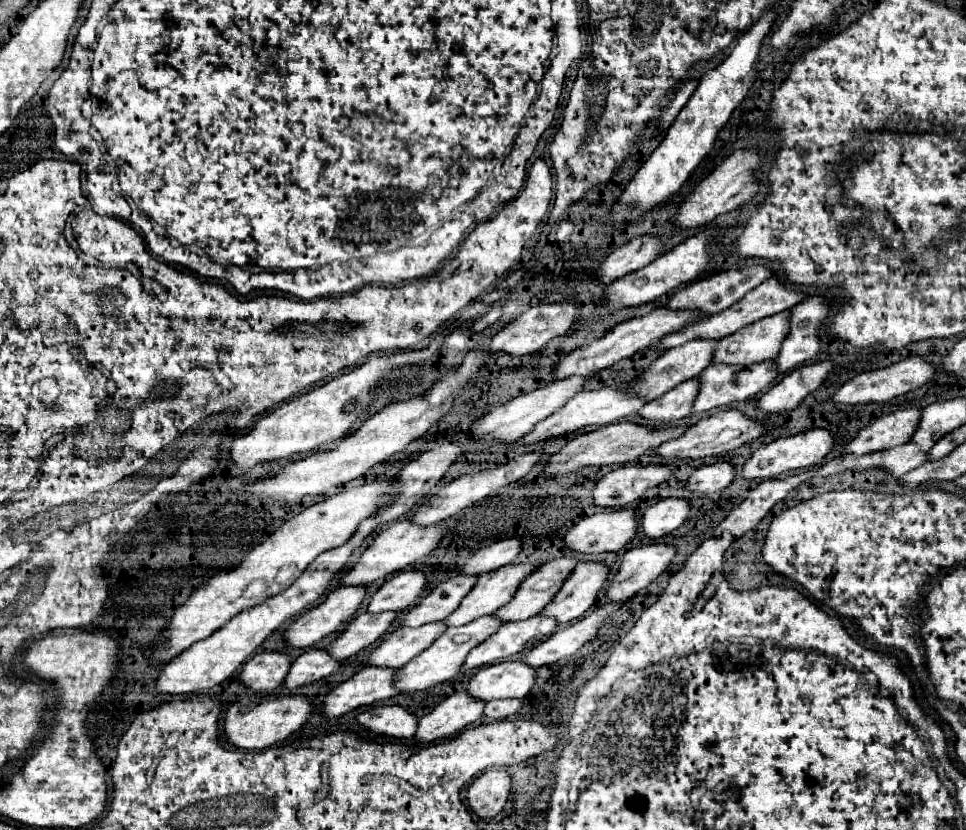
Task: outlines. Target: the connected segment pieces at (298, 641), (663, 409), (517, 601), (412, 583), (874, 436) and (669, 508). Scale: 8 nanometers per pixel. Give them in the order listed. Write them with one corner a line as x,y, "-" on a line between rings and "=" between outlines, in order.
336,588
324,602
296,618
284,632
284,644
290,648
310,648
324,636
338,632
338,626
356,616
366,588
=
686,380
660,396
658,400
652,400
650,404
644,404
638,410
638,416
658,422
658,424
668,424
672,420
682,420
690,416
690,402
694,402
694,396
698,394
698,382
=
556,558
550,562
544,562
536,566
518,586
514,598
498,608
494,616
502,622
516,622
516,620
528,620
536,616
544,604
554,598
554,592
558,592
562,580
570,576
570,568
574,568
574,560
570,558
=
418,570
414,572
400,572
394,578
386,580
370,598
368,612
402,612
414,606
424,588
426,588
426,576
=
914,408
886,414
876,422
868,424
866,428
862,428
858,436
844,446
842,454
864,456
870,452
888,450
904,444
910,440
910,432
914,432
914,424
918,424
918,416
920,410
=
678,498
658,500
646,508
642,522
640,522
640,530
650,540
662,538
674,532
686,520
688,512
690,508
686,500
678,500

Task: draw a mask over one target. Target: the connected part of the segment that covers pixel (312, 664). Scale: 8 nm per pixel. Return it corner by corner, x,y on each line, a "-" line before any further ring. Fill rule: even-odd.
314,648
304,652
302,656
296,658
296,662
292,662
290,672
284,678
284,688
286,690
294,690
306,684
312,684
320,678
330,676
336,668
340,668
340,662
334,662
326,656
326,652

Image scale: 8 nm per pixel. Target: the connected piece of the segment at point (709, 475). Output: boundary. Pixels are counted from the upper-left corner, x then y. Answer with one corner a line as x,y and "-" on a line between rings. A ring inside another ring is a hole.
716,462
692,472
686,482
686,490
710,496
714,492
724,490
732,482
732,478
734,478
734,466
728,462

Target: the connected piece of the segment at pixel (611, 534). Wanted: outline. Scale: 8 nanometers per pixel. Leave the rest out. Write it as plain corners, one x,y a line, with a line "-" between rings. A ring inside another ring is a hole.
604,510
584,516
564,534
564,546
586,556
618,552
636,534
638,526
634,514
634,510

